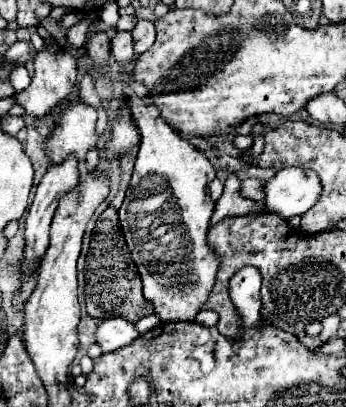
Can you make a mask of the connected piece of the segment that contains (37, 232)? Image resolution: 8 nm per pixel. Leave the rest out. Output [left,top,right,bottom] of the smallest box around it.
[23,156,77,274]

